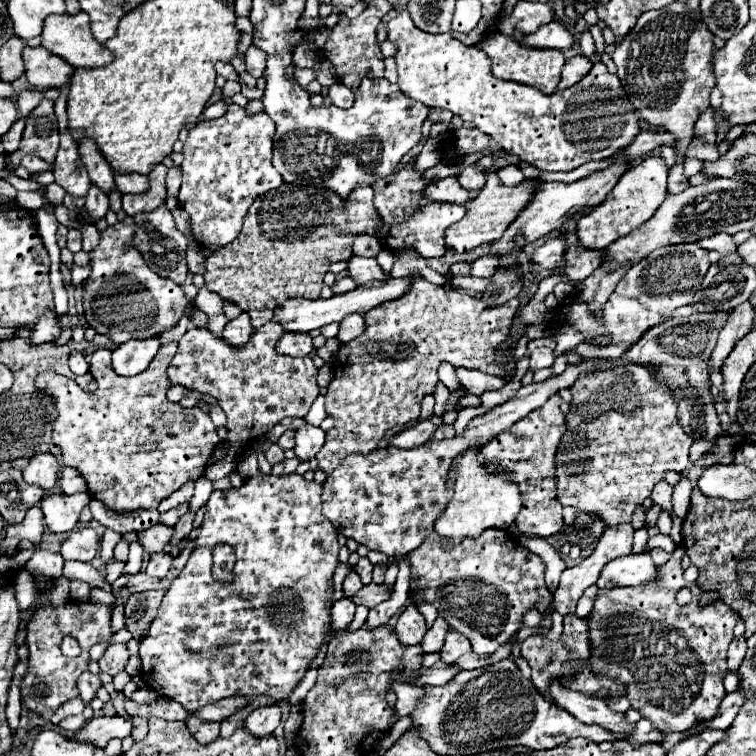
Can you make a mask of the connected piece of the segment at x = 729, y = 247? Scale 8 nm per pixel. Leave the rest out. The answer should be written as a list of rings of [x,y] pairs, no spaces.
[[[720,233],[720,235],[714,235],[714,237],[700,239],[698,245],[700,245],[702,249],[708,249],[708,251],[714,249],[714,251],[718,251],[720,255],[730,255],[732,251],[736,251],[736,243],[734,243],[732,235],[728,235],[728,233]]]

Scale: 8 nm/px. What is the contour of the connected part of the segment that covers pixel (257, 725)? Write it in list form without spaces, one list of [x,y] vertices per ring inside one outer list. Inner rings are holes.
[[[270,705],[270,707],[260,707],[260,709],[254,709],[246,721],[244,721],[244,727],[250,735],[254,737],[266,737],[270,733],[274,733],[274,729],[280,725],[280,709],[278,705]]]

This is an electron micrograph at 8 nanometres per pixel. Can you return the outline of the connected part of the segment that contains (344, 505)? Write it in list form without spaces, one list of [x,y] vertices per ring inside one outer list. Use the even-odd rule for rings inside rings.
[[[584,359],[580,365],[568,365],[560,377],[522,385],[510,401],[490,409],[480,417],[474,417],[464,433],[452,439],[430,441],[412,449],[384,447],[374,449],[366,455],[348,455],[324,483],[322,515],[336,527],[340,535],[344,535],[346,539],[354,539],[370,551],[380,551],[394,557],[410,553],[434,531],[436,519],[444,513],[444,507],[452,499],[452,491],[448,491],[448,473],[456,455],[462,455],[472,447],[482,447],[494,435],[500,435],[500,431],[506,431],[516,421],[524,419],[524,415],[544,405],[550,395],[558,393],[560,389],[572,387],[580,373],[590,371],[598,363],[604,361]]]

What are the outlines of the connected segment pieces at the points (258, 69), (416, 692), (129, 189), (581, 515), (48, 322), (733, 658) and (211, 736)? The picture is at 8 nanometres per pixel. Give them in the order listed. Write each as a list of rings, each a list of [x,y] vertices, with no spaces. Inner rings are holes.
[[[250,45],[244,57],[246,57],[246,71],[256,79],[262,77],[264,71],[266,71],[266,55],[264,55],[264,51]]]
[[[394,683],[392,691],[398,697],[396,707],[394,707],[396,709],[396,719],[402,719],[416,707],[416,703],[420,701],[420,695],[424,693],[424,687],[414,687],[410,683]]]
[[[132,173],[132,175],[116,175],[116,187],[120,193],[146,193],[150,189],[148,177]]]
[[[576,511],[576,521],[572,525],[566,525],[562,533],[566,535],[566,541],[570,545],[578,545],[580,549],[586,549],[596,539],[600,539],[604,529],[606,529],[604,521],[596,519],[596,515],[588,511]]]
[[[44,313],[40,317],[40,321],[34,325],[32,329],[34,333],[30,335],[30,345],[40,345],[40,343],[48,343],[52,341],[58,333],[60,333],[60,325],[58,325],[58,319],[52,315],[52,313]]]
[[[736,637],[732,643],[730,643],[730,649],[728,649],[728,659],[726,659],[726,665],[730,671],[738,671],[740,669],[740,663],[744,659],[744,653],[746,653],[746,639],[744,637]]]
[[[188,715],[186,725],[188,725],[192,737],[198,743],[202,743],[202,745],[212,743],[218,737],[218,733],[220,733],[220,723],[216,723],[216,721],[202,721],[202,719],[196,719],[194,715]]]

